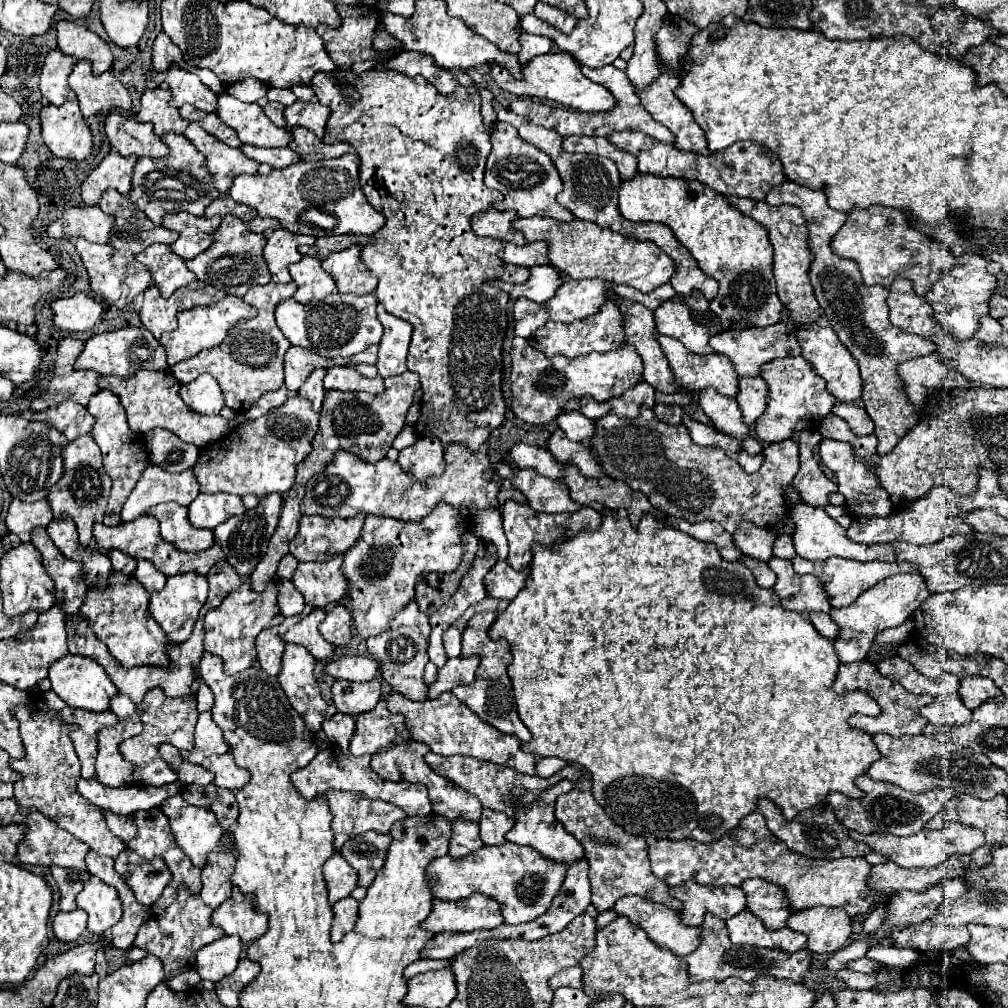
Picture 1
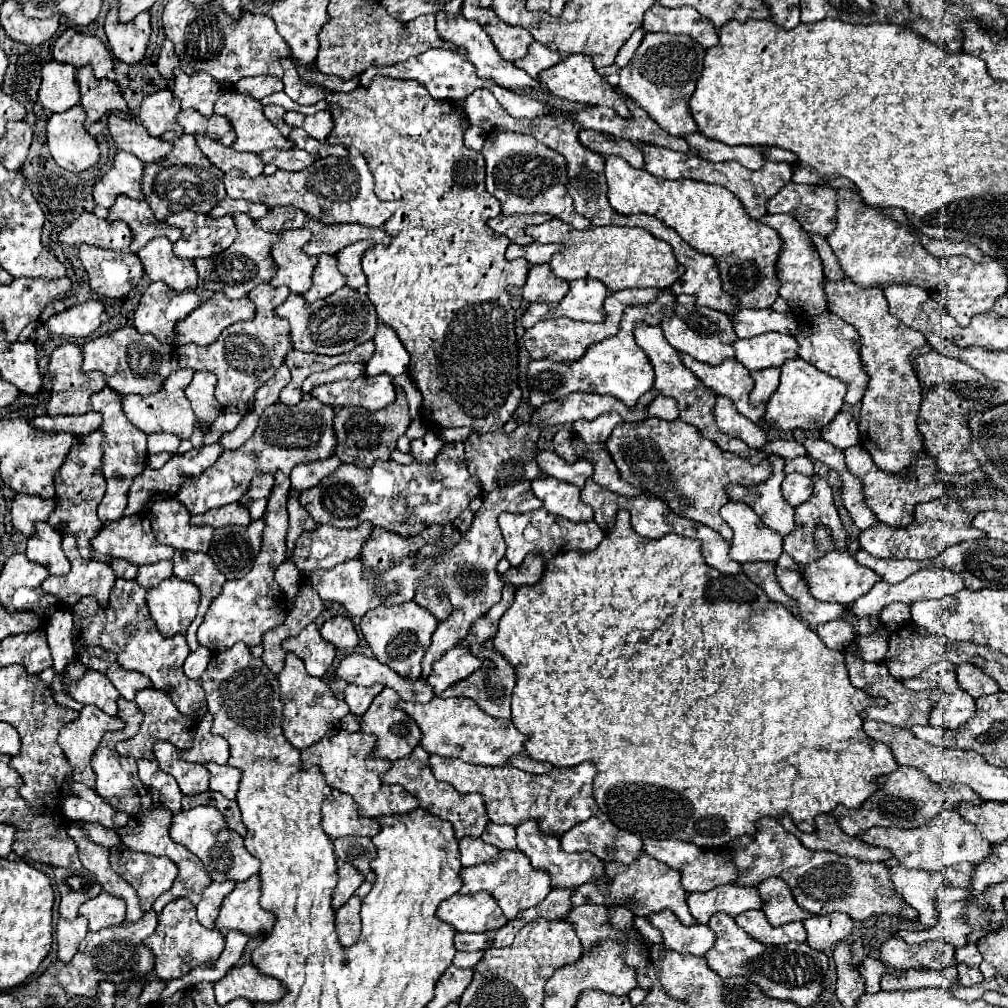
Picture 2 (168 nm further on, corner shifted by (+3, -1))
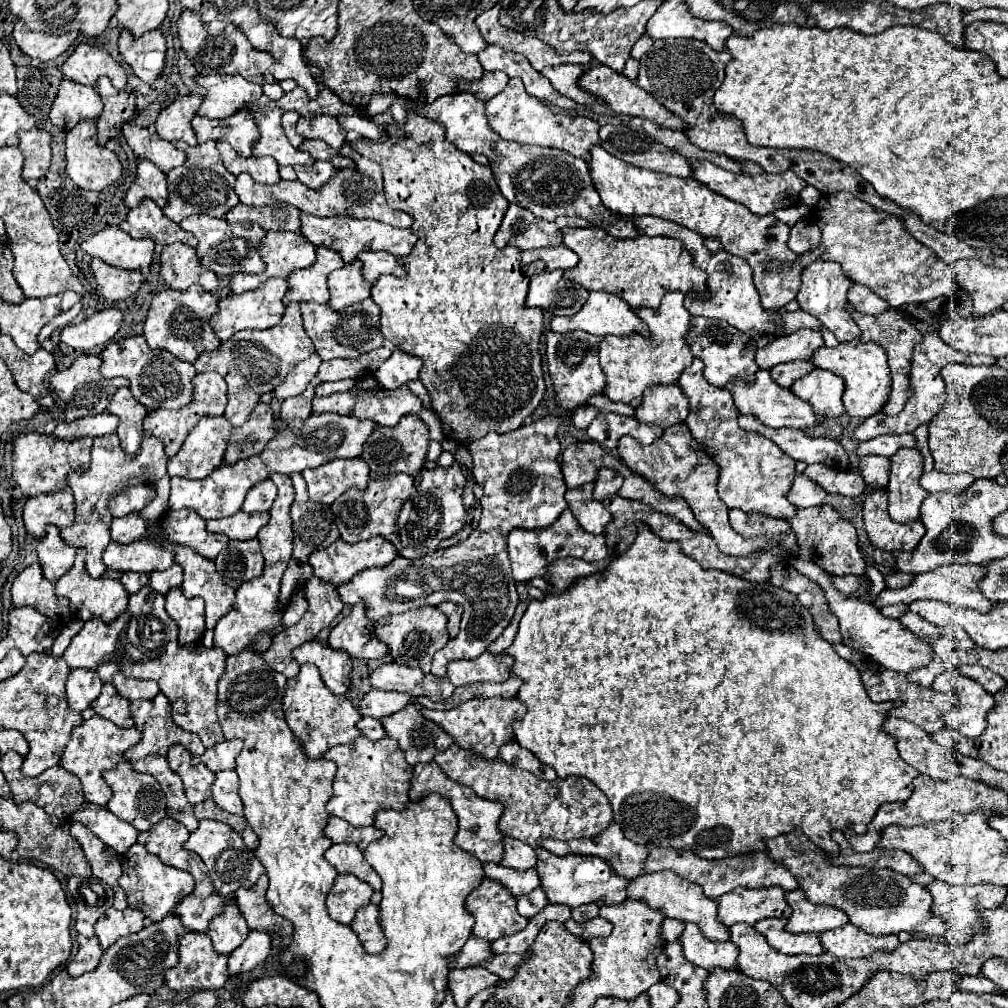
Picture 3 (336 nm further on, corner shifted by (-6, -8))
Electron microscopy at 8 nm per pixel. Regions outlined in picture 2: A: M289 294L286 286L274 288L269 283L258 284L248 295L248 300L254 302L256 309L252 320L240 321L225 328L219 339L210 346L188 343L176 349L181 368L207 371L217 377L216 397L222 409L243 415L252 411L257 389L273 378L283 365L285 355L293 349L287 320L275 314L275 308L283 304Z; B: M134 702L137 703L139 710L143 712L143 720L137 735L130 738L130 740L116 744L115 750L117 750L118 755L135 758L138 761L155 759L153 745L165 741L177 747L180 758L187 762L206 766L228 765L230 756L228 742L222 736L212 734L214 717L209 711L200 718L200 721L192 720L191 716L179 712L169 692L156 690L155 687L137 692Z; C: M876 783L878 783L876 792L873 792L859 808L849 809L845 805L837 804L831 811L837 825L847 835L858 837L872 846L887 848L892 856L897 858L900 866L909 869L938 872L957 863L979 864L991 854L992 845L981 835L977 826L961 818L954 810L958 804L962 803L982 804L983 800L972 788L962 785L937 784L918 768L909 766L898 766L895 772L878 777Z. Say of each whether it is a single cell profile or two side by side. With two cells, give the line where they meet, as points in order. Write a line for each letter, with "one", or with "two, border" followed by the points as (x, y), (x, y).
A: one
B: two, border (197, 722), (191, 745), (179, 750)
C: two, border (953, 809), (944, 809), (926, 824), (919, 827), (874, 826), (865, 829), (858, 836)

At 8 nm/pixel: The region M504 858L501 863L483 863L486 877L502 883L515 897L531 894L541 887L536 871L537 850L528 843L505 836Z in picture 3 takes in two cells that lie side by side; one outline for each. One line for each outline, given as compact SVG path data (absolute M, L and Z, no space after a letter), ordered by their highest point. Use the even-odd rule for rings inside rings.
M505 836L503 867L511 867L515 871L526 871L537 865L537 850L528 843Z
M483 863L486 877L502 883L515 897L531 894L541 887L541 880L535 868L526 871L515 871L511 867L503 867L501 863Z

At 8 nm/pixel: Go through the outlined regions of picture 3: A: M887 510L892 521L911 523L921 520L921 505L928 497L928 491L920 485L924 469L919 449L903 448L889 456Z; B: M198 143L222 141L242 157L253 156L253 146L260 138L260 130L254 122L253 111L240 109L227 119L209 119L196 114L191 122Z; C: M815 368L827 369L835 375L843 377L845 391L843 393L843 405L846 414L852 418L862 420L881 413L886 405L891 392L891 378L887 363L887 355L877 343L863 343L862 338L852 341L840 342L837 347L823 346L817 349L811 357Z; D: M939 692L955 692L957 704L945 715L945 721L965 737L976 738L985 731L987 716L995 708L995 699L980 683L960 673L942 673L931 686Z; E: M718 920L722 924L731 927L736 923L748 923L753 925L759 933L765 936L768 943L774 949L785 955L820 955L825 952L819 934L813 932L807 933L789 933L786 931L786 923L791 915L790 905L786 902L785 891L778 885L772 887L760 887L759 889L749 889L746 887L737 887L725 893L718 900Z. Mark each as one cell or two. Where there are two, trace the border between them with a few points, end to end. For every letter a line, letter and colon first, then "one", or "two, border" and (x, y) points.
A: one
B: one
C: one
D: one
E: two, border (786, 920), (782, 917), (766, 917), (760, 918), (753, 925)

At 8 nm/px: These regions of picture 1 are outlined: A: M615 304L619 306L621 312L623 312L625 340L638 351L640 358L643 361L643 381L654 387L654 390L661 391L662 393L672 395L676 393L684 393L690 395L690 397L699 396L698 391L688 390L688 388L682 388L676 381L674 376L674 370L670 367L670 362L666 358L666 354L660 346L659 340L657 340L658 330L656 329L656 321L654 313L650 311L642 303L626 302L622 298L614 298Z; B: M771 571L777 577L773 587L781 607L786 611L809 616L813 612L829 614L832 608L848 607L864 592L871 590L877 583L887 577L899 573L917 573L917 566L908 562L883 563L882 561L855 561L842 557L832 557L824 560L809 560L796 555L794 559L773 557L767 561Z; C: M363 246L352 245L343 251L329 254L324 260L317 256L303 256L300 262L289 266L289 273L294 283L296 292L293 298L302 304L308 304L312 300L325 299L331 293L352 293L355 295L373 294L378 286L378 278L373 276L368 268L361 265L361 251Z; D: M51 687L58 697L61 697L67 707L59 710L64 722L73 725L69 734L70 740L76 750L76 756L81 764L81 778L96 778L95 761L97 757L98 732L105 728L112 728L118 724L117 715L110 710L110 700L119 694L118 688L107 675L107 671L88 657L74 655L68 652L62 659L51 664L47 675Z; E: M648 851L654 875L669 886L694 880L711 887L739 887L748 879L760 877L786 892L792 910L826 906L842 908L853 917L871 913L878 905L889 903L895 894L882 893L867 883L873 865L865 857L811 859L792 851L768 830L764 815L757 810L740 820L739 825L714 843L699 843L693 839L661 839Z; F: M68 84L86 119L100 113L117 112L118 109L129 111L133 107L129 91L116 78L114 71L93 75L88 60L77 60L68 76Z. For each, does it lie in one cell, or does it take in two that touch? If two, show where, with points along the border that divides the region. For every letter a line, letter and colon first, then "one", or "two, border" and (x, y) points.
A: one
B: two, border (791, 560), (792, 567), (798, 573), (811, 573), (815, 576), (833, 607)
C: two, border (323, 260), (321, 266), (334, 279), (337, 291)
D: two, border (67, 706), (95, 711), (109, 710)
E: one
F: one

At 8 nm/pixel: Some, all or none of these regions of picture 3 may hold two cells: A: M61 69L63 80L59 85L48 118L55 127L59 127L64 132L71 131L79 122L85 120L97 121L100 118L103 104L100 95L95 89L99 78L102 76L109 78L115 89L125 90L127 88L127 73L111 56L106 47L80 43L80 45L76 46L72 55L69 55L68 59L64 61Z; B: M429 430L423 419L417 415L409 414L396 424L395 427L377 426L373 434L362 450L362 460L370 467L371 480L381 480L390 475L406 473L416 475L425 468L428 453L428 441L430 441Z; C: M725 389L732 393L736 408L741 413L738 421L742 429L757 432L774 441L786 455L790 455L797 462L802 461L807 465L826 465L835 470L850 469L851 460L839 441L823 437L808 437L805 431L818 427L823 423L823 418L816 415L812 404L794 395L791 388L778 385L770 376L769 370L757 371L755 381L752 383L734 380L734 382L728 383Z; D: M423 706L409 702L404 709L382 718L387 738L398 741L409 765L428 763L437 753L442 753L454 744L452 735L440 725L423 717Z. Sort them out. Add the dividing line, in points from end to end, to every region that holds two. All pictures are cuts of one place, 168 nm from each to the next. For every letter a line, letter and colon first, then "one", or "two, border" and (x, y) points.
A: two, border (63, 79), (68, 78), (94, 86)
B: one
C: two, border (741, 414), (753, 414), (764, 424), (773, 428), (792, 427), (800, 428), (804, 431)
D: one

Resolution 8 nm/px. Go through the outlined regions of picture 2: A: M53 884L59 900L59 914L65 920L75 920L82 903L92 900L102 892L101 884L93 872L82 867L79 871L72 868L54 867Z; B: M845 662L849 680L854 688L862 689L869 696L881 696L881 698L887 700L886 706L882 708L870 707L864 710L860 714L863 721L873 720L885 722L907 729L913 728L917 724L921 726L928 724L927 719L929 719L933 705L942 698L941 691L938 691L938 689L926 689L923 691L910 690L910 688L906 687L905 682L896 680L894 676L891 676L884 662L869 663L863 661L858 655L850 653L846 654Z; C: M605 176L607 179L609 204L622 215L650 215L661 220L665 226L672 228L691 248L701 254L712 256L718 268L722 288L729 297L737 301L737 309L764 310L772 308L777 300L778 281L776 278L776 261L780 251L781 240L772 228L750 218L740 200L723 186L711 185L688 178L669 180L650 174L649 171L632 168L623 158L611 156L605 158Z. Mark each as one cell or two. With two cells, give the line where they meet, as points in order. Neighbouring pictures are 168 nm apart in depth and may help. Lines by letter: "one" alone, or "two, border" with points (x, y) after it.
A: one
B: one
C: one

